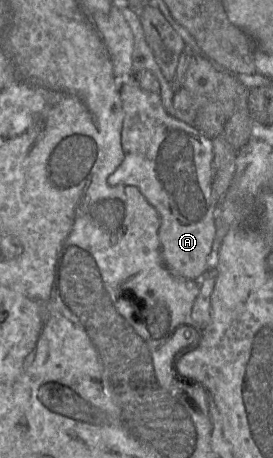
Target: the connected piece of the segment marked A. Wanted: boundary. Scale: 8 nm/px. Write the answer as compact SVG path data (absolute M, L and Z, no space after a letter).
M130 76L120 84L123 106L121 145L124 159L108 178L110 186L127 184L136 186L160 216L158 237L162 259L171 273L188 280L200 281L208 271L207 259L212 252L216 235L216 209L219 203L212 192L212 140L197 129L171 116L165 110L161 96L147 92L139 86L136 77Z

